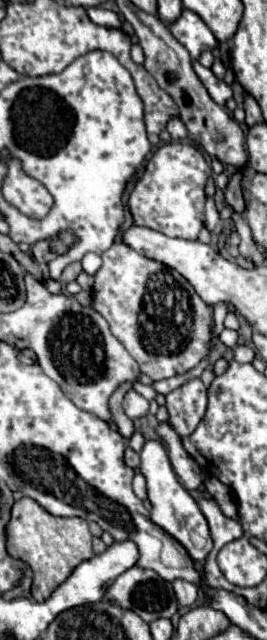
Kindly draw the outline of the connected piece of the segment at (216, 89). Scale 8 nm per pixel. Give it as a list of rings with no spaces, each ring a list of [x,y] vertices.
[[[193,61],[193,69],[195,69],[197,77],[201,79],[201,83],[205,85],[207,93],[211,95],[211,99],[213,99],[215,103],[225,105],[225,101],[233,97],[231,87],[229,87],[225,81],[219,81],[219,79],[213,75],[213,71],[211,71],[211,69],[203,67],[203,65],[201,65],[201,63],[197,63],[197,61]]]

